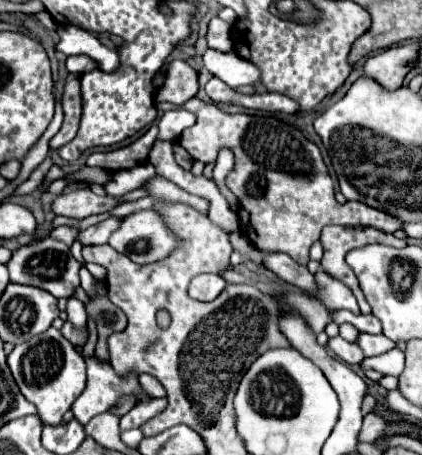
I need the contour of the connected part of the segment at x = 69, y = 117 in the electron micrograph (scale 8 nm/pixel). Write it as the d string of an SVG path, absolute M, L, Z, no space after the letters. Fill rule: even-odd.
M74 74L69 76L64 87L61 102L64 111L63 125L61 125L59 133L49 141L51 149L59 149L65 143L69 143L73 139L73 135L77 133L77 129L79 129L79 119L83 115L79 76Z

